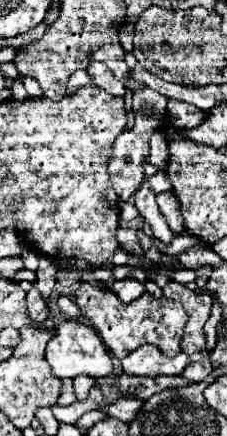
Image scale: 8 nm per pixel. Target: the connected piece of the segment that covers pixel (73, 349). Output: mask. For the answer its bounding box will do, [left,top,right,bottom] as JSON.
[45,319,113,381]

